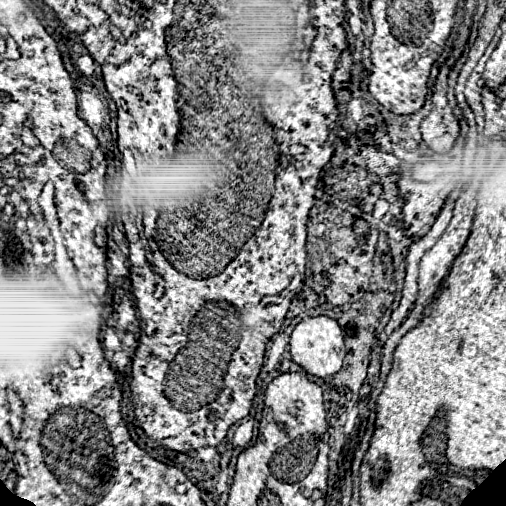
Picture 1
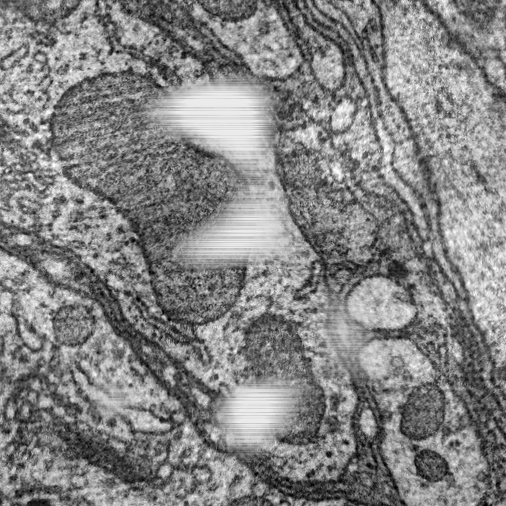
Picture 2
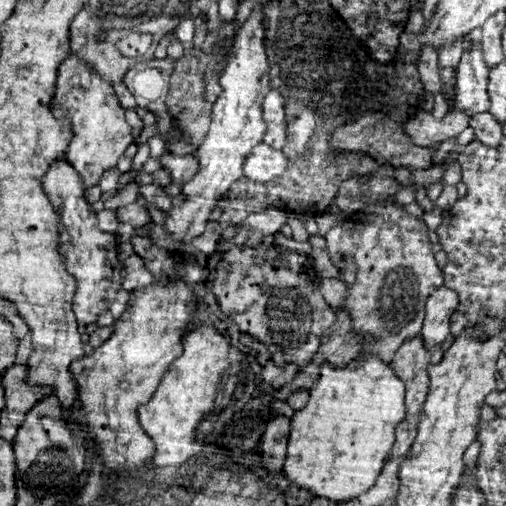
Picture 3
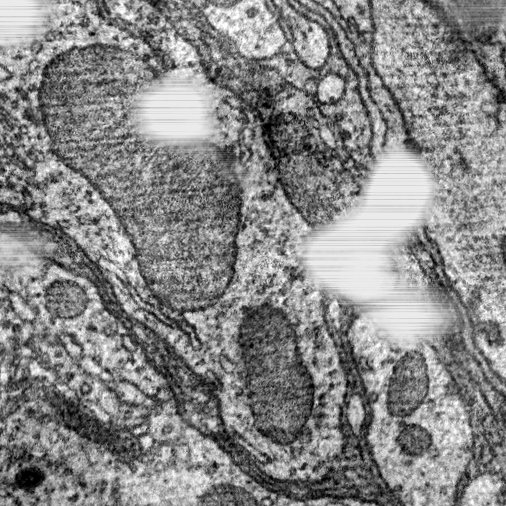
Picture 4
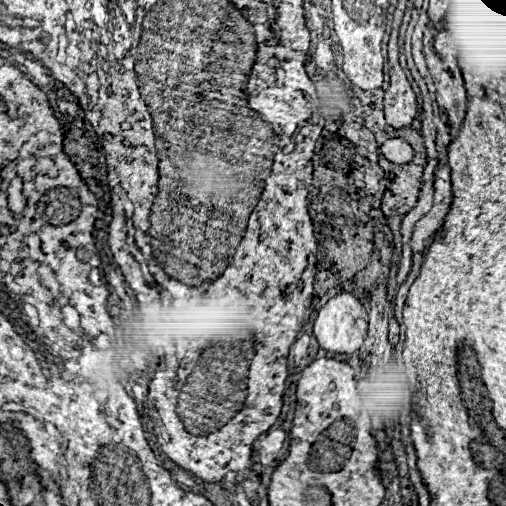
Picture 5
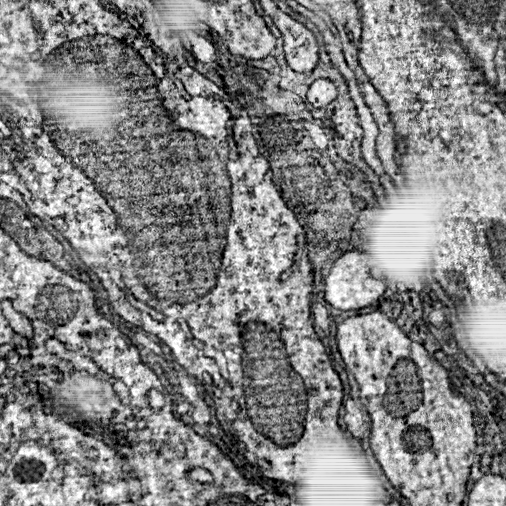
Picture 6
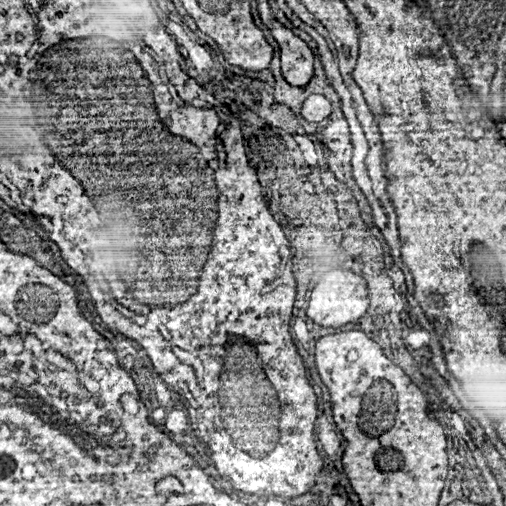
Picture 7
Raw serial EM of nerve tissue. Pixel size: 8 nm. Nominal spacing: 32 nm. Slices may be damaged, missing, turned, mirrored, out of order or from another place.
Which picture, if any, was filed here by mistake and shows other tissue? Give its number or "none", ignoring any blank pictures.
3

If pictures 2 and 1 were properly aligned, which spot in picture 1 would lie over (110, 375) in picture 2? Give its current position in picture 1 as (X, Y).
(74, 213)

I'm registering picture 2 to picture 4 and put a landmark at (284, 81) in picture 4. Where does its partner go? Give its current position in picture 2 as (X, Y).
(299, 108)

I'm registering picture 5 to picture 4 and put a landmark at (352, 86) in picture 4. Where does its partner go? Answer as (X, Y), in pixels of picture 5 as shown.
(418, 162)

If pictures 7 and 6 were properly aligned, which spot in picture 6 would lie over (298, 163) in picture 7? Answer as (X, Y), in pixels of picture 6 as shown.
(308, 148)

